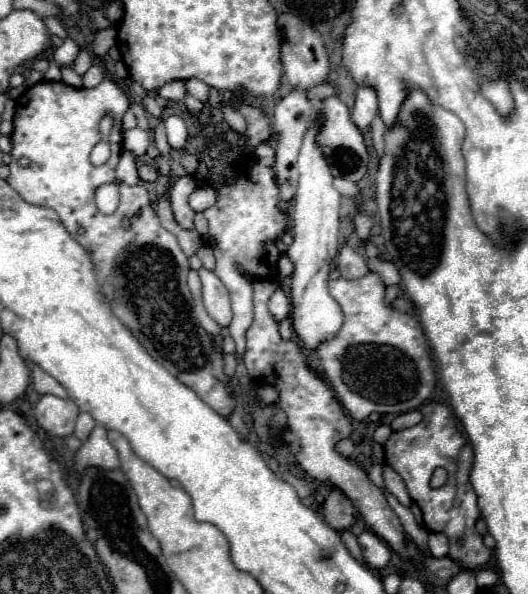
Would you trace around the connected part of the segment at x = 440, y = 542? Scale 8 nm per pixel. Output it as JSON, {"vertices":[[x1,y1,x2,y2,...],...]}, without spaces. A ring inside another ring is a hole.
{"vertices":[[430,534,428,546,430,546,432,556,436,556,436,558,448,556,448,538,444,534]]}

